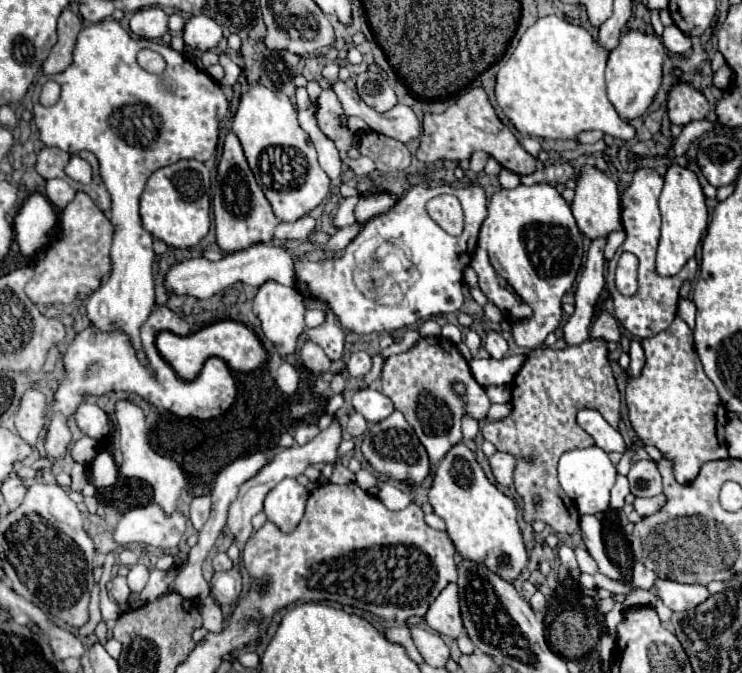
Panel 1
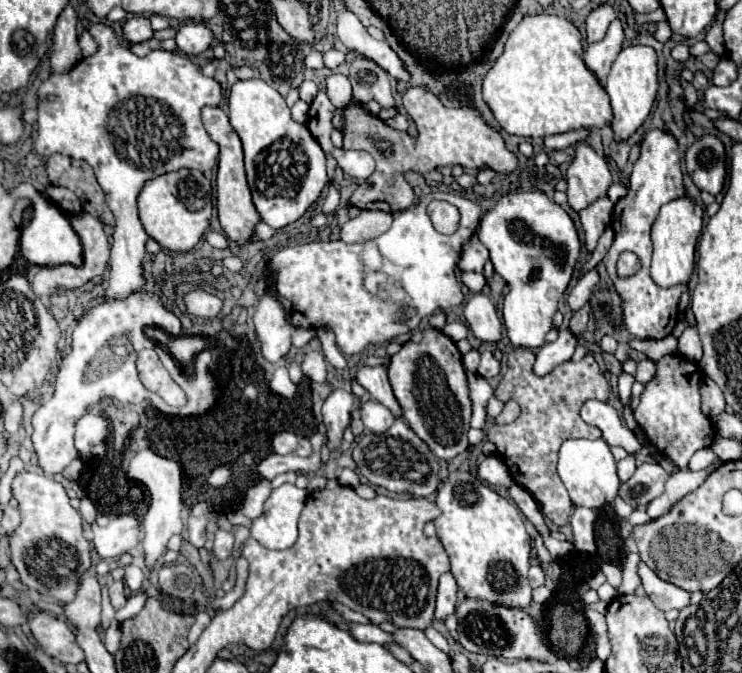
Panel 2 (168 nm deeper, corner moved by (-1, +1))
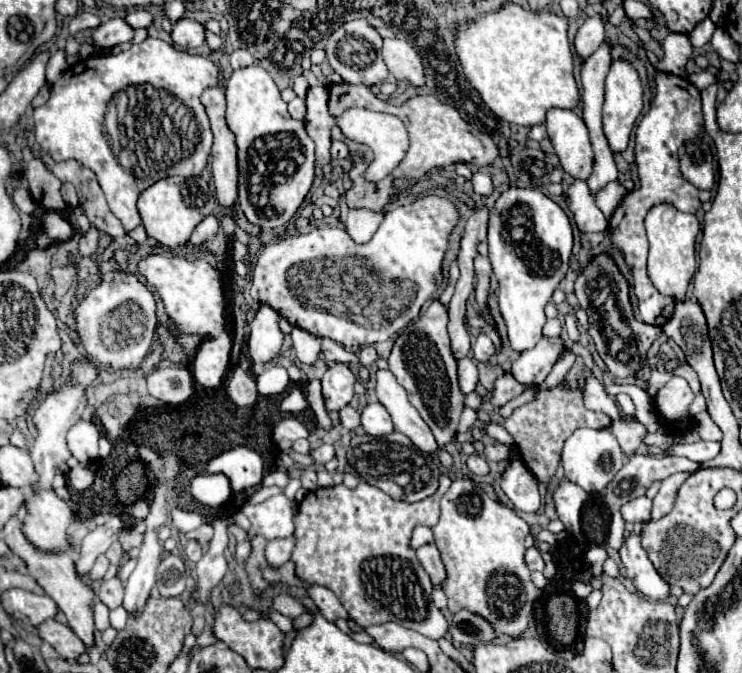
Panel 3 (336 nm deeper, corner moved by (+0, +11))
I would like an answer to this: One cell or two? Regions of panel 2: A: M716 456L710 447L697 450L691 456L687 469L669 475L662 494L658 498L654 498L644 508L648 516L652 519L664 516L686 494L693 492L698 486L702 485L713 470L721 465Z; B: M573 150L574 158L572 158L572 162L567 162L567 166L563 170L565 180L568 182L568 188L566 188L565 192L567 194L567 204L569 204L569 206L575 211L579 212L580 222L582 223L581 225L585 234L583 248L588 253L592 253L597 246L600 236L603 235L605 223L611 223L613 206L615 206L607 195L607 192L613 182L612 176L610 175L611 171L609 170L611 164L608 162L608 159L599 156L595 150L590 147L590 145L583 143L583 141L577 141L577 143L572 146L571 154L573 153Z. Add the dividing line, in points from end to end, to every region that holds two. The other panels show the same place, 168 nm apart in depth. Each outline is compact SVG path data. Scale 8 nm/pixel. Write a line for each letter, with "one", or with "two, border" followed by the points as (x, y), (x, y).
A: two, border (717, 462), (712, 462), (705, 468), (697, 470), (687, 469)
B: two, border (607, 195), (599, 197), (578, 211)

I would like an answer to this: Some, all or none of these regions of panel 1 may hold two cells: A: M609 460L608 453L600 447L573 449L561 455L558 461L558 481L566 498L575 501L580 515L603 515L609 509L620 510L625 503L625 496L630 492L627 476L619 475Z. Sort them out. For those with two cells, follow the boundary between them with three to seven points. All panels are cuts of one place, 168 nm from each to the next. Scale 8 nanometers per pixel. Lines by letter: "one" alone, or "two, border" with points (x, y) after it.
A: two, border (617, 473), (609, 491), (609, 507)

